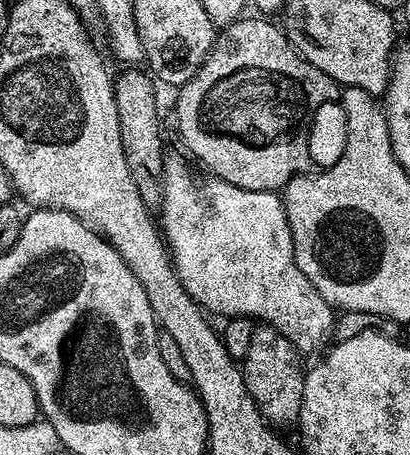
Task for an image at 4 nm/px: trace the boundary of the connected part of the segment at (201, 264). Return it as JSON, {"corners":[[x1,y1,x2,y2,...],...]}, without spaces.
{"corners":[[166,154,165,162,162,165,163,176,161,178,161,185,163,190,159,204,159,210,161,210,161,215,159,214,159,226,169,248,169,254,173,256,173,268,177,271,177,276,183,285,183,289,187,289,187,293,190,297,206,312,212,313,212,311,214,311,217,315,225,315,224,317,244,317,246,319,260,321,262,324,279,329,279,333,283,333,283,337,287,337,287,341,291,341,291,345,295,345,295,349,301,352,302,356,309,357,312,351,319,350,321,346,324,348,326,344,334,338,332,335,335,309,319,293,319,289,315,289,315,285,311,285,311,281,307,281,303,269,299,269,299,265,295,261,293,238,291,237,291,229,287,221,287,213,285,212,282,196,275,191,239,189,235,185,223,181,219,176,212,173,202,173,200,170,197,170,198,172,192,171,192,169,189,168,190,160,186,158,184,154,181,155]]}

